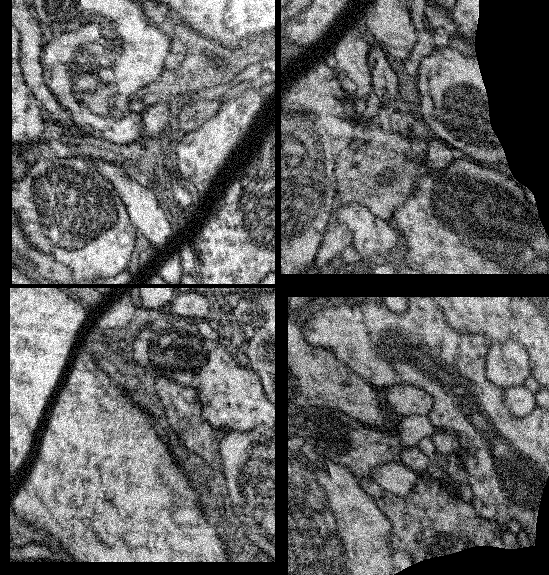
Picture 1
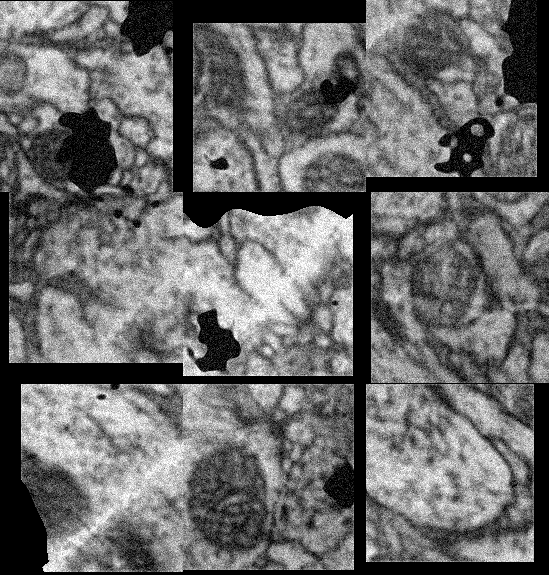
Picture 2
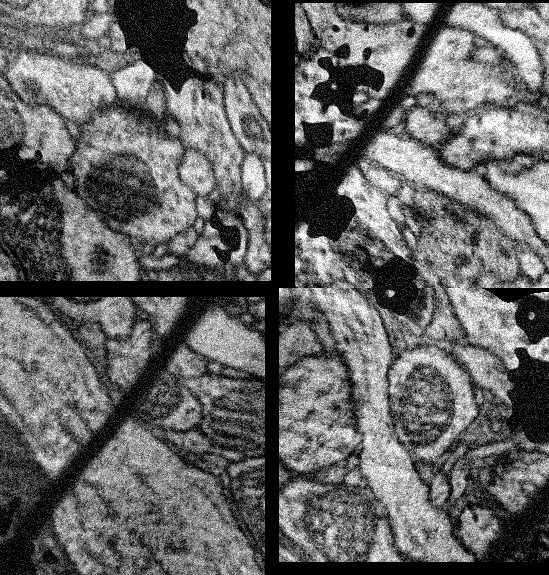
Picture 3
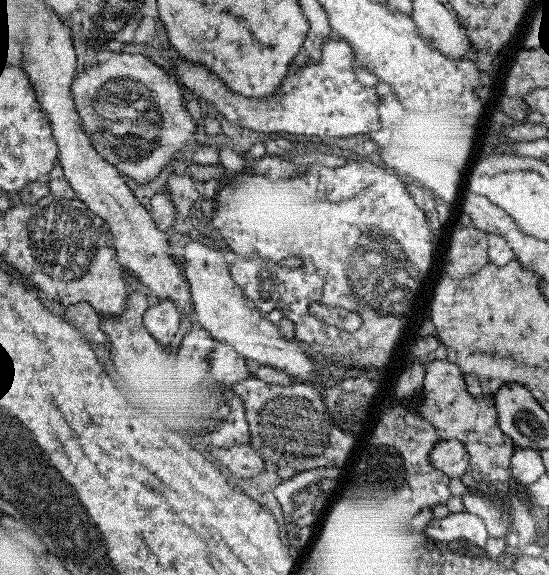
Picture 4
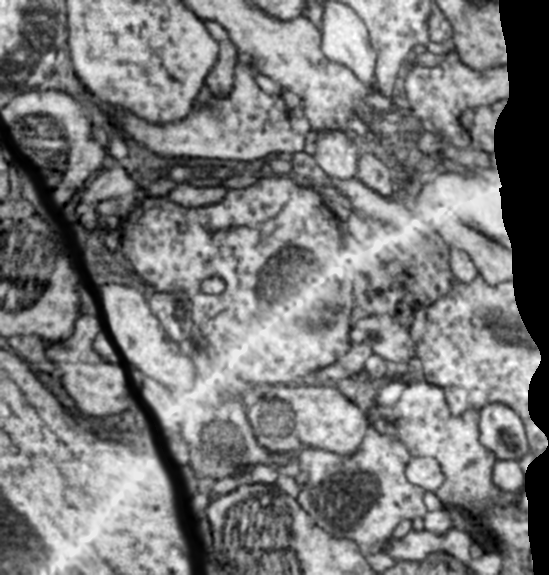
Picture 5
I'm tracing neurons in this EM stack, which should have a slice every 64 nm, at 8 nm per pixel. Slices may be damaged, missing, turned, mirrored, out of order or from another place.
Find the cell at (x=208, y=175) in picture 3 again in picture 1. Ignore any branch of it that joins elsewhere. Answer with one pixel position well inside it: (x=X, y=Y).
(x=405, y=400)

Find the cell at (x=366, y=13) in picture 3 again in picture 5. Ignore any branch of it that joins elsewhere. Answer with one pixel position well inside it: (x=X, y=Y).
(x=313, y=11)

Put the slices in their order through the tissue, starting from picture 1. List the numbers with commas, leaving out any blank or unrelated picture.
1, 2, 5, 4, 3

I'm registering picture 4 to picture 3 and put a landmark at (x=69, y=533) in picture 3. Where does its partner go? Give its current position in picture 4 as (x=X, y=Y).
(x=121, y=548)

